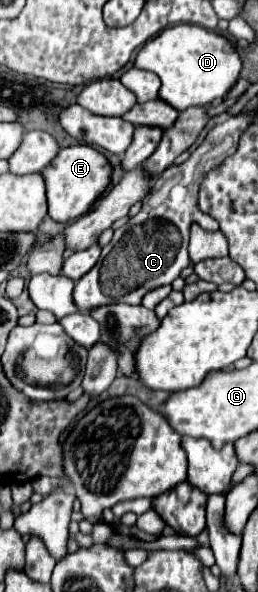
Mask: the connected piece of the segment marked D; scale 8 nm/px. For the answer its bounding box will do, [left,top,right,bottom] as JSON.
[135,25,241,111]

